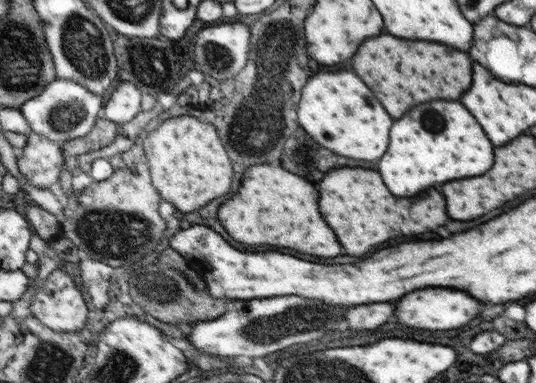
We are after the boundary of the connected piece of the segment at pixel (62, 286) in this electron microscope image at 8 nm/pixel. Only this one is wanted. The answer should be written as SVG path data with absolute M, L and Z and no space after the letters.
M61 267L50 274L31 300L32 316L51 330L71 333L87 322L85 300Z

